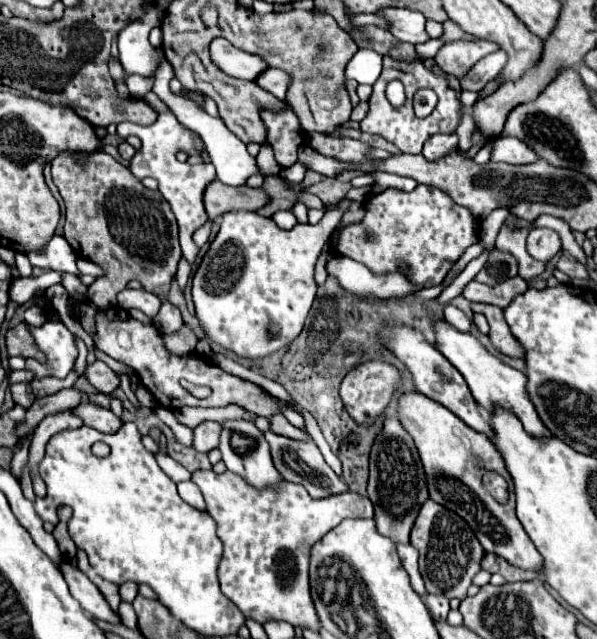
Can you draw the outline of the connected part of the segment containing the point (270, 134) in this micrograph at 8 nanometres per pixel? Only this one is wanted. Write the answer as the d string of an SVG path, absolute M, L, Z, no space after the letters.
M285 103L283 111L261 109L259 115L267 127L265 141L271 145L277 163L281 167L291 167L297 161L297 149L305 143L305 131L295 111Z

